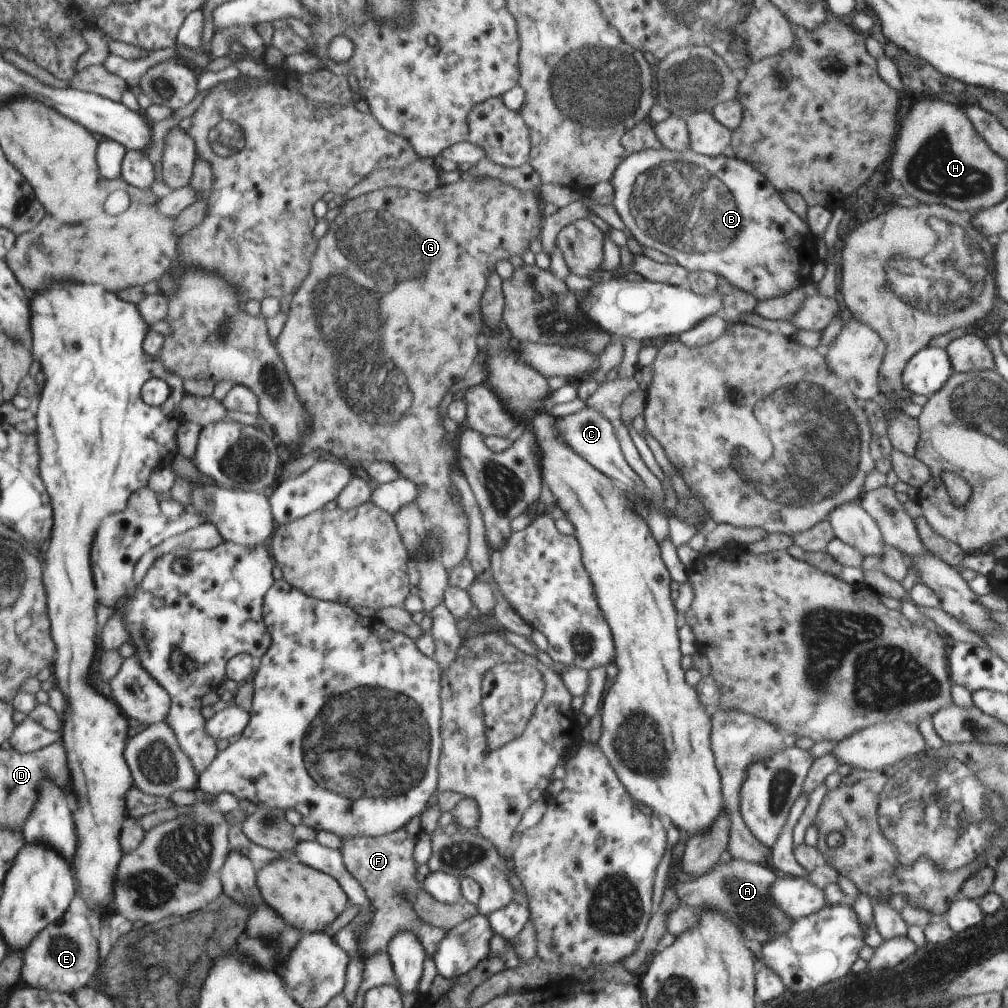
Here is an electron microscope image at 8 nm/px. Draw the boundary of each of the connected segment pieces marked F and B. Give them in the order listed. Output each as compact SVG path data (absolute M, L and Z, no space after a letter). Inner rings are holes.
M415 816L406 823L405 827L398 828L389 835L377 836L377 838L343 839L341 851L345 866L351 872L358 897L366 897L373 912L372 921L359 934L359 946L364 957L374 956L375 952L386 952L390 939L403 930L413 932L419 938L425 954L432 957L445 935L444 929L421 922L415 916L410 901L403 896L409 890L417 888L417 880L415 880L417 868L411 854L419 834L419 819L420 816Z
M661 147L659 150L642 150L630 153L625 160L619 163L614 172L614 178L610 180L613 187L612 204L615 212L619 215L623 228L629 230L632 237L640 246L651 248L667 256L669 261L677 263L689 271L708 271L717 276L724 277L733 286L733 289L741 290L751 294L755 300L769 300L773 297L787 294L791 288L799 286L801 280L809 276L811 264L816 262L815 252L813 252L813 236L809 234L806 220L802 220L785 202L781 193L763 176L753 165L747 164L745 160L738 157L726 157L717 155L709 157L695 154L690 148L685 152L670 151Z

